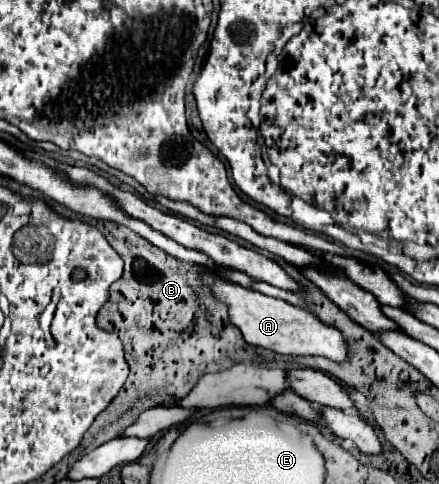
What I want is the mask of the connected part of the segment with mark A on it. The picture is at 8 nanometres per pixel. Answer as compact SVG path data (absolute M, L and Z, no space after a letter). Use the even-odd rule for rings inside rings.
M204 277L204 283L214 291L214 295L228 305L230 321L242 331L246 343L272 349L282 355L322 355L336 363L348 361L348 347L342 333L334 327L326 327L306 309L296 309L286 301L268 297L264 293L244 289L240 285L216 281L212 277Z

